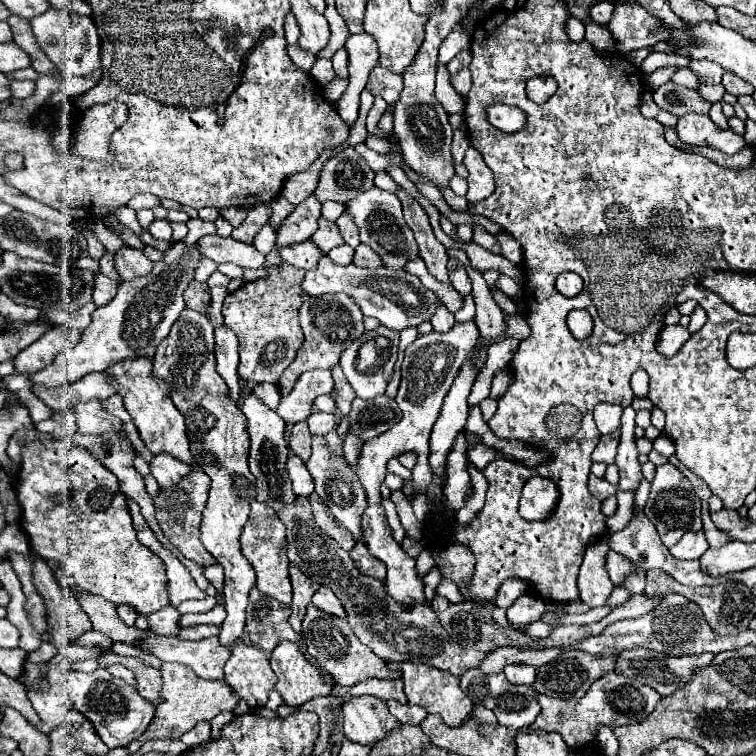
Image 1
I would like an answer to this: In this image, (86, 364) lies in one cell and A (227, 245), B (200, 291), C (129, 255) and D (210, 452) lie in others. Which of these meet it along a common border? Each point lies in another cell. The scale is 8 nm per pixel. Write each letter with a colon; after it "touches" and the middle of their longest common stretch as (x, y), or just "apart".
A: touches (199, 240)
B: touches (186, 289)
C: touches (138, 276)
D: touches (167, 334)

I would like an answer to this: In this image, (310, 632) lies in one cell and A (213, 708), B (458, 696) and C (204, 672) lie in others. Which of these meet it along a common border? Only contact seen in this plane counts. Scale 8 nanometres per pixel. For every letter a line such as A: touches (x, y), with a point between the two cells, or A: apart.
A: apart
B: touches (394, 668)
C: apart

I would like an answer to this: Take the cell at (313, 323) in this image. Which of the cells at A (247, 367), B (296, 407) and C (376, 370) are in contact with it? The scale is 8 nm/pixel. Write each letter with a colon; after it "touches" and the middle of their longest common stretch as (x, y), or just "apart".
A: touches (301, 344)
B: touches (303, 373)
C: touches (349, 346)

